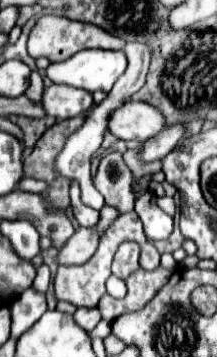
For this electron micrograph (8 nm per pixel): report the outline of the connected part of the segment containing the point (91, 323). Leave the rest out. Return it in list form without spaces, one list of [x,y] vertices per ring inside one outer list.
[[[79,308],[75,314],[73,314],[77,326],[81,326],[85,332],[91,332],[99,320],[101,320],[101,312],[97,308]]]

